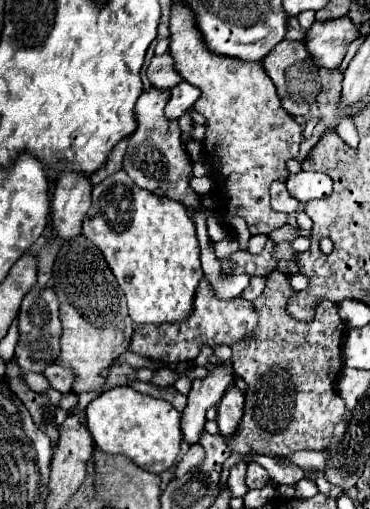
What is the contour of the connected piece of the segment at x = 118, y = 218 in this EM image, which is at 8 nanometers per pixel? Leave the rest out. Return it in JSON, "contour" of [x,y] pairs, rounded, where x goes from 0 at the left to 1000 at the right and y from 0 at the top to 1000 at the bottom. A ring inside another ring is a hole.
{"contour":[[[324,334],[249,373],[249,405],[227,424],[222,460],[249,472],[254,483],[281,499],[281,511],[292,515],[346,589],[346,617],[362,640],[503,633],[514,625],[524,609],[530,566],[551,538],[541,527],[541,479],[530,468],[530,444],[492,401],[373,369],[351,346]]]}

